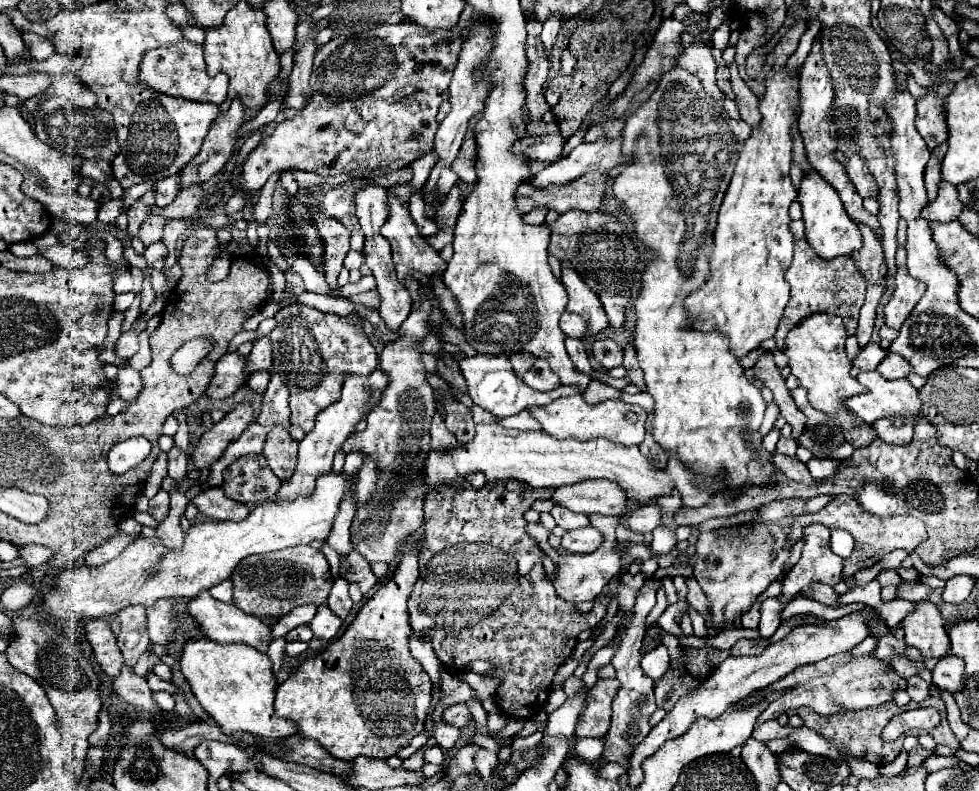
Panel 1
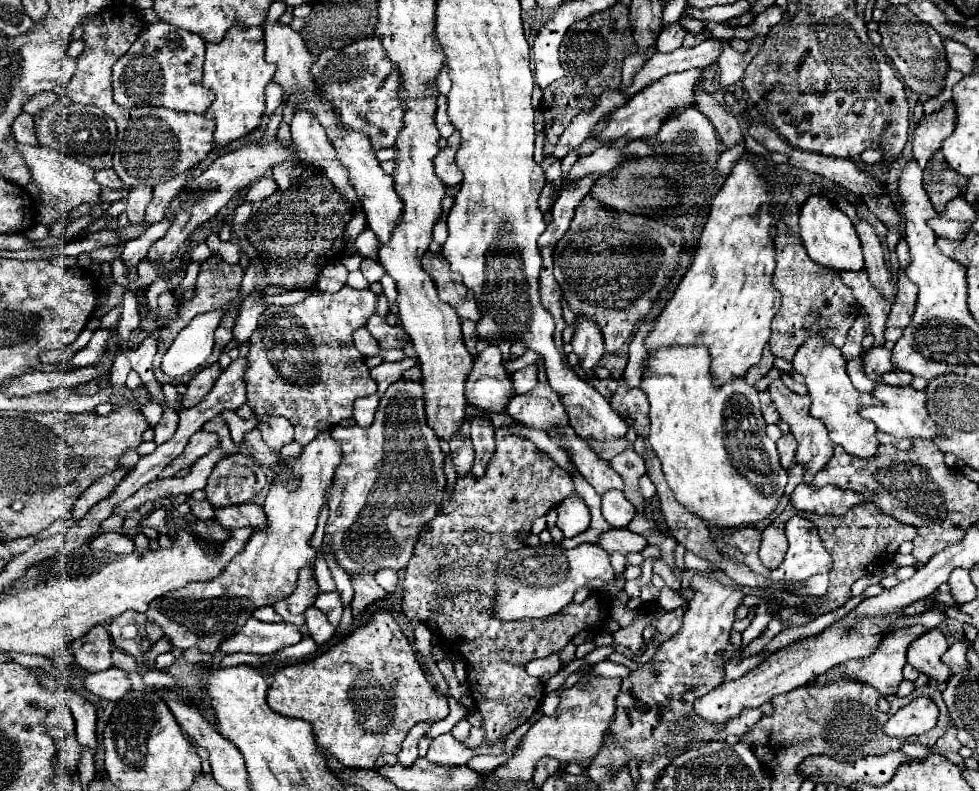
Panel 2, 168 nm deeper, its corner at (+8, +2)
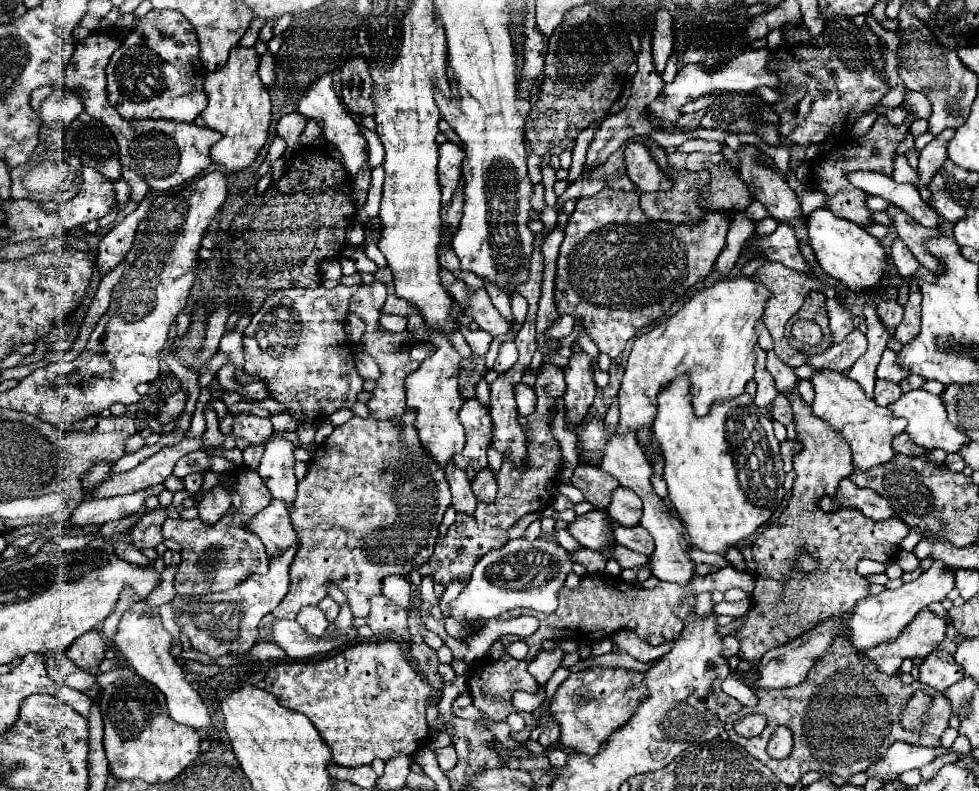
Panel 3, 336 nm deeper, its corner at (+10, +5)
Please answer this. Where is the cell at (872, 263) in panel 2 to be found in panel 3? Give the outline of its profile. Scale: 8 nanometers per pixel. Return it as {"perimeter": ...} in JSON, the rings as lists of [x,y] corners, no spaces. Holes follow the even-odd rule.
{"perimeter":[[[880,297],[880,301],[878,301],[878,315],[880,315],[882,323],[886,323],[890,335],[892,335],[894,327],[898,327],[902,323],[902,305],[898,305],[898,301],[894,301],[894,299]]]}

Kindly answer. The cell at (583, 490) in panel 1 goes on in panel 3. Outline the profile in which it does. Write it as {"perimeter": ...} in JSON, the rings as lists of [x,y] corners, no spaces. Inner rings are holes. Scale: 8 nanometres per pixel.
{"perimeter":[[[624,487],[612,491],[612,501],[608,505],[608,515],[612,521],[624,527],[634,527],[642,517],[642,501],[640,497]]]}

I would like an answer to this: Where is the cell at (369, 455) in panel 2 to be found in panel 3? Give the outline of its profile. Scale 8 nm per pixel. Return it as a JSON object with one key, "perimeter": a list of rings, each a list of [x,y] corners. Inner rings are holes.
{"perimeter":[[[410,407],[394,421],[352,417],[344,425],[334,427],[334,433],[318,445],[314,455],[316,461],[310,461],[306,477],[298,481],[290,519],[300,539],[300,547],[290,565],[290,591],[272,611],[276,619],[296,619],[304,605],[318,605],[326,595],[328,583],[336,583],[344,591],[354,617],[368,617],[368,595],[380,593],[380,583],[386,575],[398,573],[406,577],[414,565],[422,565],[430,559],[442,515],[450,505],[450,489],[444,469],[426,455],[428,451],[418,439],[414,409]]]}

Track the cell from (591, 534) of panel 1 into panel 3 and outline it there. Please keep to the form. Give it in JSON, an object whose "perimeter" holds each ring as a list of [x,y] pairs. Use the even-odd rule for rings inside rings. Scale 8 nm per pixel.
{"perimeter":[[[616,525],[614,527],[614,539],[618,545],[622,547],[628,547],[636,553],[642,553],[642,555],[652,555],[654,551],[654,539],[650,537],[650,533],[636,525],[636,527],[622,527],[622,525]]]}

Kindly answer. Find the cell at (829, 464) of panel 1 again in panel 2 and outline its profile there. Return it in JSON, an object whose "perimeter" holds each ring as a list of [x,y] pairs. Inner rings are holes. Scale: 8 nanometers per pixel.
{"perimeter":[[[794,464],[794,466],[788,470],[788,484],[786,484],[786,494],[792,494],[792,490],[794,490],[798,484],[802,484],[802,480],[804,480],[804,468]]]}

